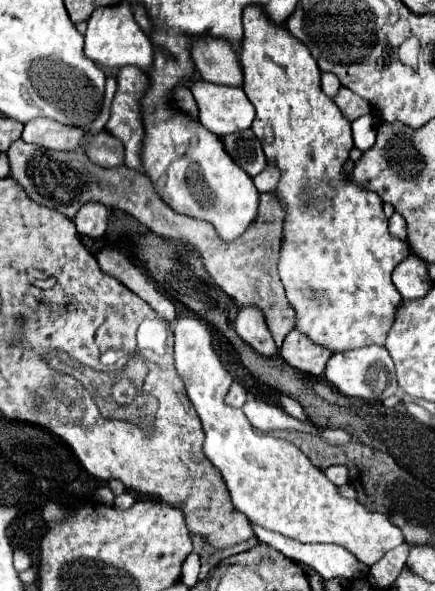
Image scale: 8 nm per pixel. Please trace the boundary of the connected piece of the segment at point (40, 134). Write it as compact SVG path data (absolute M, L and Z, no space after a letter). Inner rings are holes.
M36 118L24 126L21 139L30 144L38 144L48 150L74 152L84 138L84 128L64 126L56 120Z

